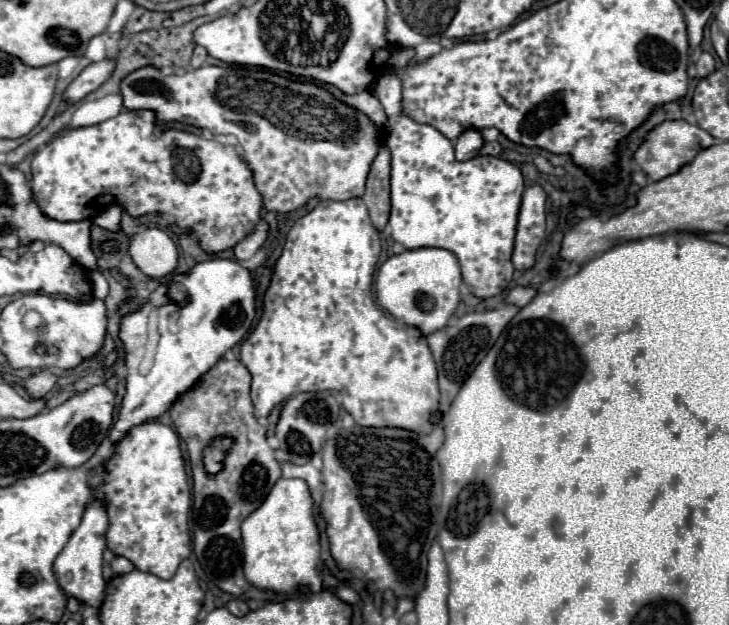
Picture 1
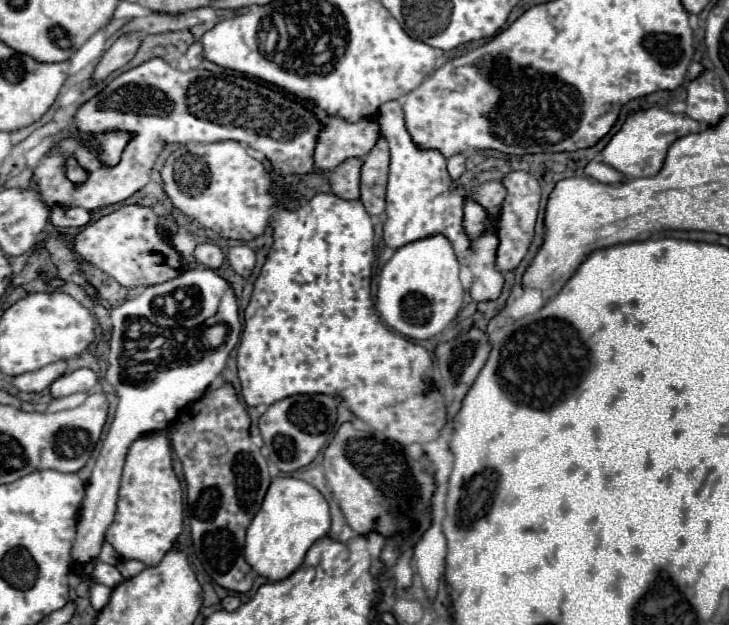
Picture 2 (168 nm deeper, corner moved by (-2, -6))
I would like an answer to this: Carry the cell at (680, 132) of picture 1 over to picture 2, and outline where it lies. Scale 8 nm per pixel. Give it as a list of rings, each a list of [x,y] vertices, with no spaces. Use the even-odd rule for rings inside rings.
[[[647,108],[647,110],[637,110],[627,114],[623,126],[619,128],[617,134],[611,136],[607,146],[601,150],[601,160],[621,172],[623,176],[629,178],[643,178],[643,176],[653,176],[661,170],[667,148],[683,134],[699,132],[701,124],[689,118],[687,114],[673,114],[661,108]]]

